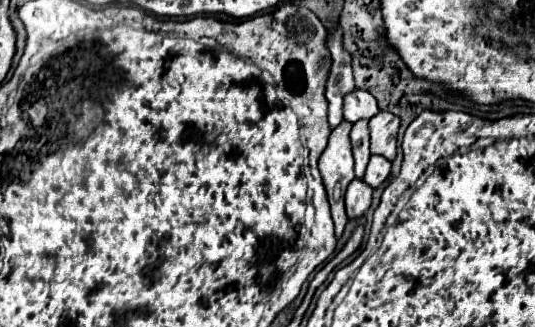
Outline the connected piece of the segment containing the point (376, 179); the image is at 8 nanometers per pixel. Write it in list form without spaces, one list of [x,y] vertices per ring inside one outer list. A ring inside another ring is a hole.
[[[371,155],[371,161],[367,165],[367,171],[365,171],[363,179],[375,189],[375,187],[379,187],[387,179],[389,171],[391,171],[391,161],[387,161],[385,157]]]

